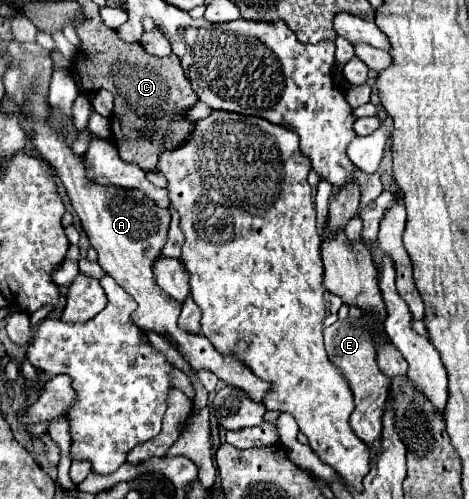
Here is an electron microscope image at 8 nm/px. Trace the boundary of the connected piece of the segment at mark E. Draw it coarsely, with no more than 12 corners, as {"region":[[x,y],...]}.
{"region":[[361,319],[325,327],[329,361],[355,395],[353,433],[381,439],[389,379]]}

